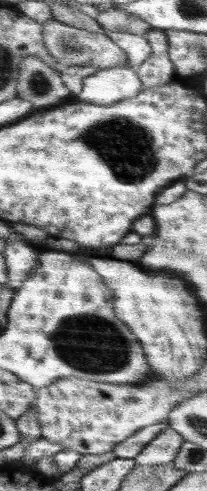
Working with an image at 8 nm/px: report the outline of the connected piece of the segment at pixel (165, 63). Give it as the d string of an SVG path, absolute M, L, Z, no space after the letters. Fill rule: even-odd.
M152 28L144 34L150 44L150 56L136 68L144 87L166 85L177 78L172 61L168 58L168 40L164 29Z

